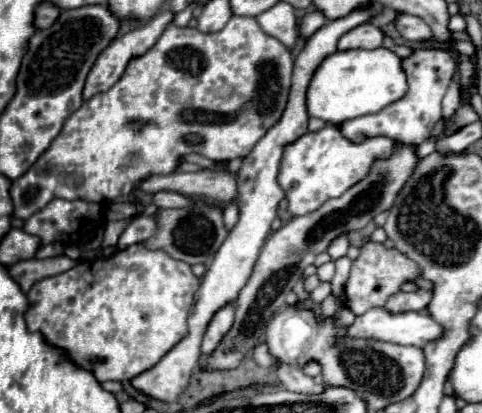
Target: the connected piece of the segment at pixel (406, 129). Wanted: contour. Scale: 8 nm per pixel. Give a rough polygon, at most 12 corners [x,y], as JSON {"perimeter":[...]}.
{"perimeter":[[449,50],[403,60],[409,90],[385,108],[391,140],[421,144],[457,70]]}

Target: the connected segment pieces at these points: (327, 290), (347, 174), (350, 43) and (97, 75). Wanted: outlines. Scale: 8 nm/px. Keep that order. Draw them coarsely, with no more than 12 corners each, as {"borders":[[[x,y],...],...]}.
{"borders":[[[319,282],[311,292],[313,304],[321,304],[332,294],[328,282]],[[337,126],[285,148],[289,212],[313,212],[369,172],[377,154]],[[361,24],[339,40],[339,50],[379,48],[383,32]],[[171,10],[115,38],[87,74],[83,98],[105,92],[173,22]]]}

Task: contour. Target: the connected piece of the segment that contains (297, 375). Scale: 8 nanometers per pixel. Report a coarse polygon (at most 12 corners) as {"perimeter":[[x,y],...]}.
{"perimeter":[[287,364],[277,378],[291,392],[323,392],[311,376]]}

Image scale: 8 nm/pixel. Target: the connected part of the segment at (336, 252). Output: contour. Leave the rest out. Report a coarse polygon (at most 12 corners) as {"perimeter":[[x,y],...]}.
{"perimeter":[[345,234],[331,242],[327,252],[333,260],[347,254],[349,242]]}

